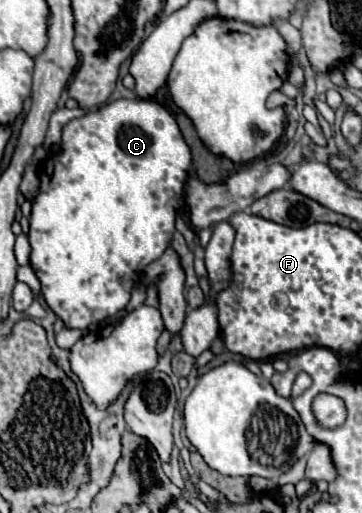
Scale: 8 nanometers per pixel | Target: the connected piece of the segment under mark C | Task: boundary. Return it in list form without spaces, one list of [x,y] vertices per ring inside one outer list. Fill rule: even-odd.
[[[116,100],[108,106],[102,106],[96,112],[88,112],[86,116],[72,120],[64,132],[62,132],[62,148],[54,156],[52,174],[46,174],[46,170],[40,170],[40,192],[32,202],[32,216],[30,216],[30,244],[32,244],[32,268],[36,270],[36,276],[42,284],[42,294],[46,298],[46,304],[58,314],[66,326],[80,328],[80,330],[96,330],[96,324],[106,320],[106,316],[116,314],[118,310],[124,310],[130,300],[132,286],[140,280],[142,268],[146,268],[150,262],[162,256],[162,252],[170,246],[172,232],[174,232],[174,218],[176,210],[182,204],[184,194],[184,182],[188,179],[190,170],[190,148],[182,138],[182,132],[174,120],[174,116],[160,106],[158,102],[150,100]]]

